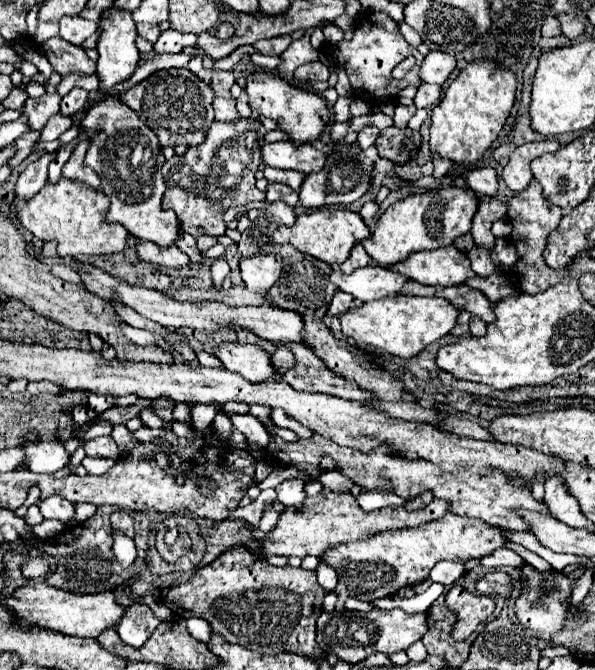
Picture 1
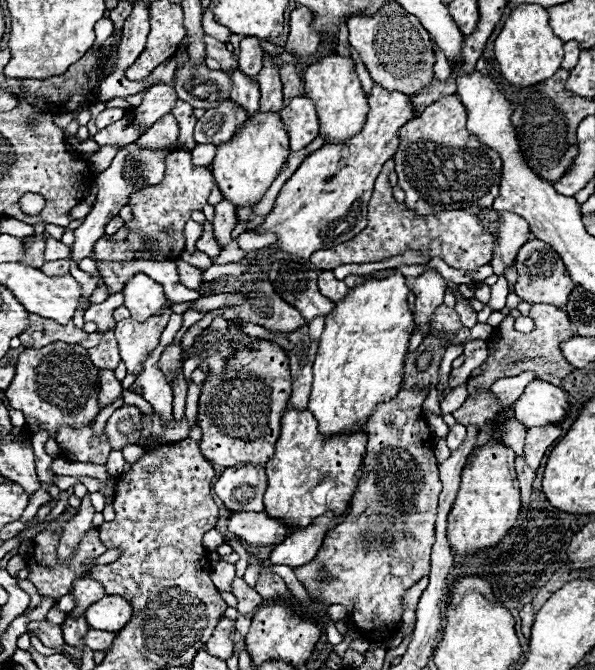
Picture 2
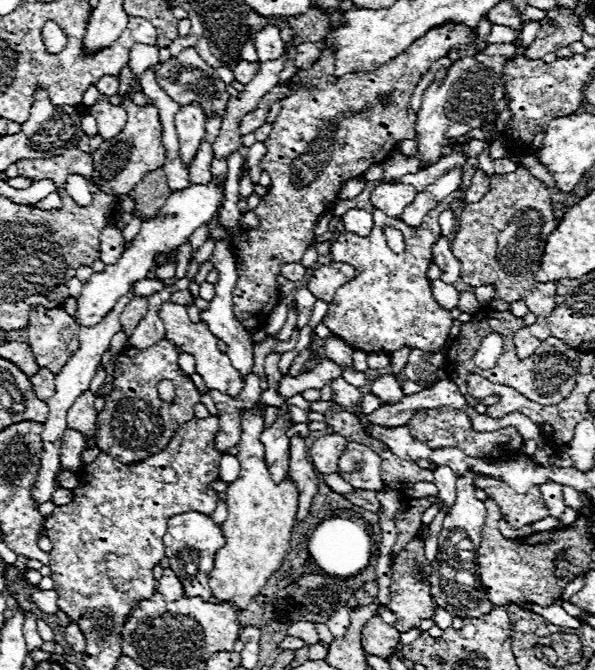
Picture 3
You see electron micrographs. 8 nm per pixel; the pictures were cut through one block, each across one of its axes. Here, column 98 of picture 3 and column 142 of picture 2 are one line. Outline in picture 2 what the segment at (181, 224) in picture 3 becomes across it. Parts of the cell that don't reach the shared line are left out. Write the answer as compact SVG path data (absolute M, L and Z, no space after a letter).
M136 272L126 282L126 286L122 288L122 294L124 294L124 306L132 312L132 318L138 322L170 306L170 300L164 296L162 286L142 272Z

